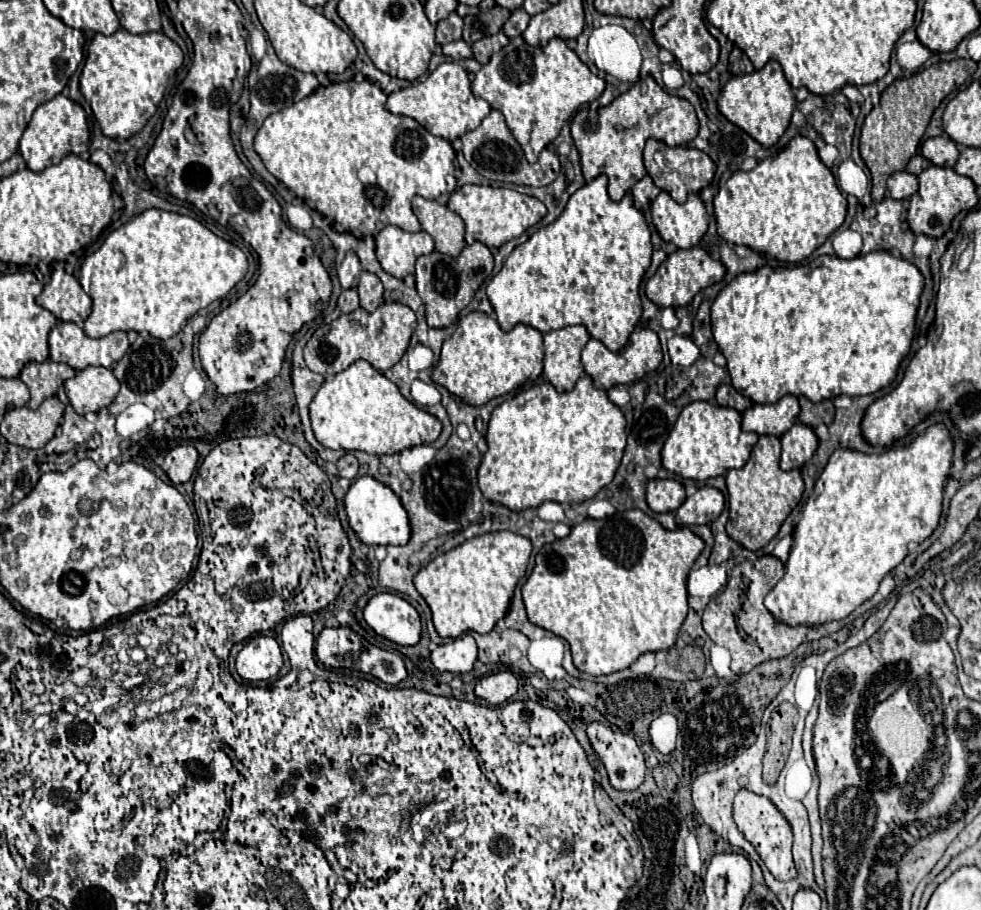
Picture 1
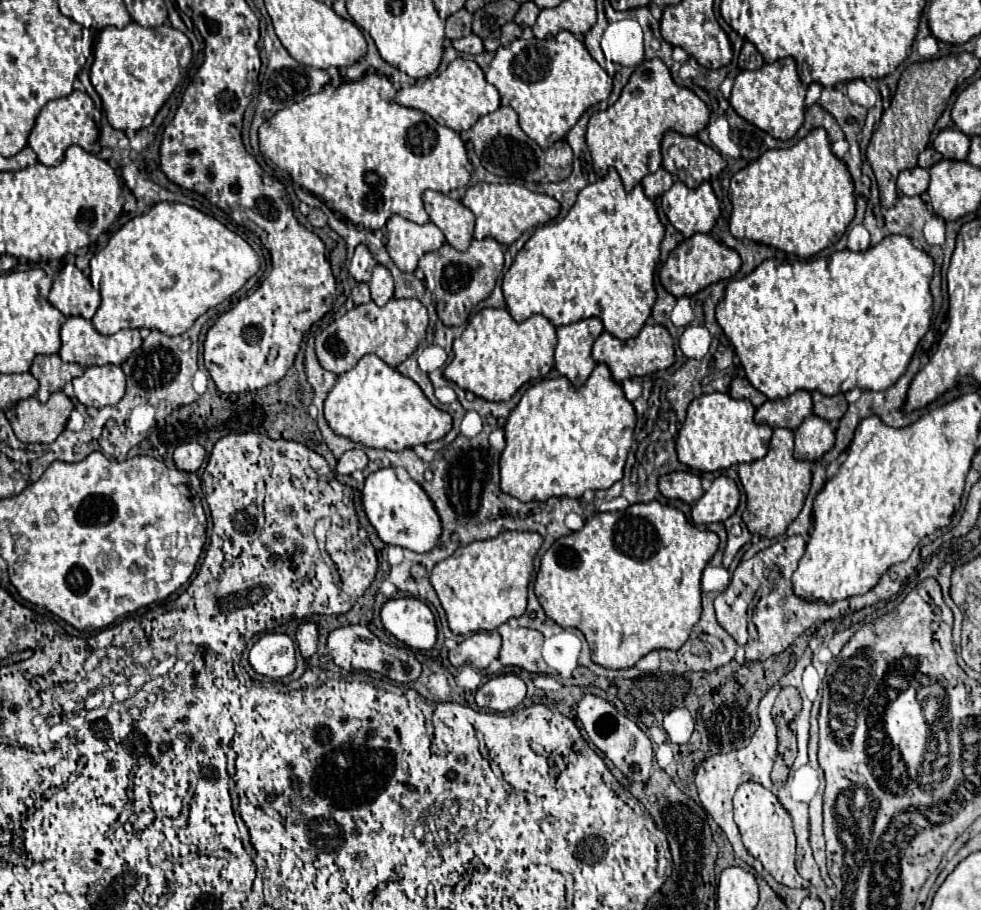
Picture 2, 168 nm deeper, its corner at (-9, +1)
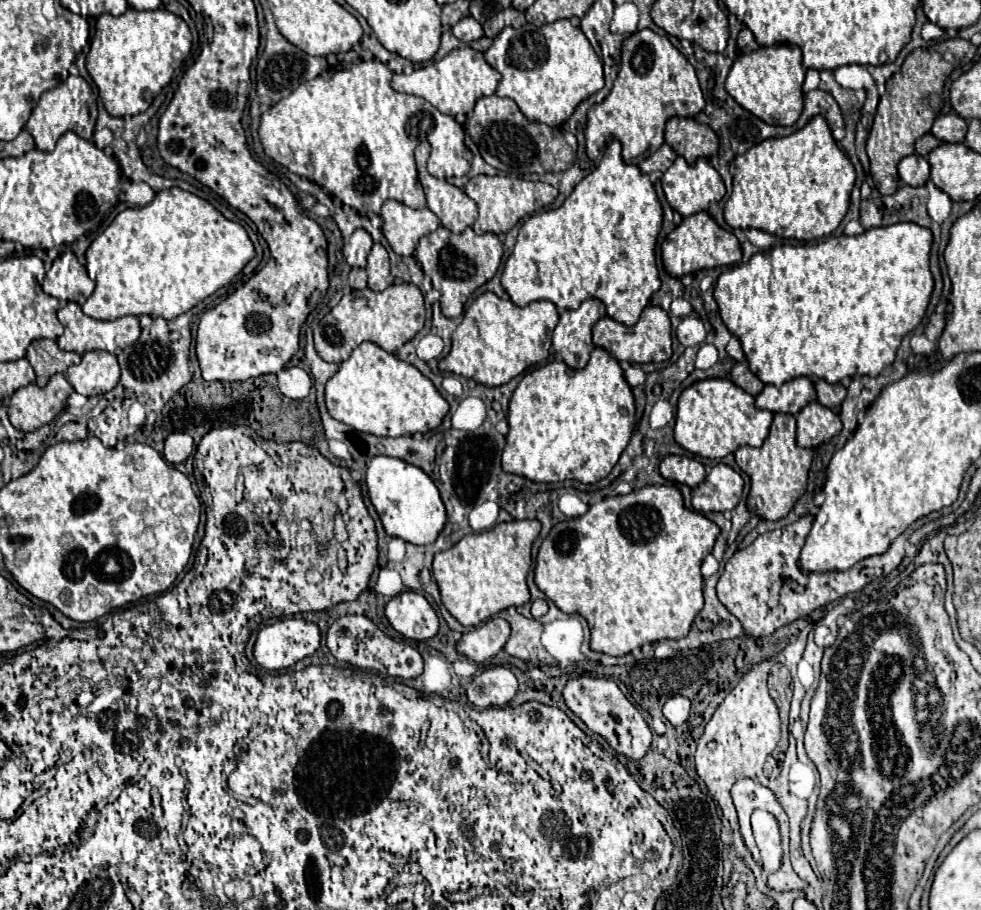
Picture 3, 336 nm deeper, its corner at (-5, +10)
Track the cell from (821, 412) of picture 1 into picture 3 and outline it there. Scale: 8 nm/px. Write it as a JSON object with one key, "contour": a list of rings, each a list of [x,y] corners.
{"contour":[[[824,379],[816,381],[816,393],[818,393],[818,401],[830,409],[838,409],[840,403],[846,397],[846,389],[842,383],[828,383]]]}

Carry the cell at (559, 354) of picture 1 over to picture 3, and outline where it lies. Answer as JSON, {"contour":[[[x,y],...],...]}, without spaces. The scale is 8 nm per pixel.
{"contour":[[[588,299],[578,309],[566,309],[560,313],[560,321],[552,333],[552,347],[568,367],[586,367],[590,351],[594,349],[592,327],[604,315],[604,303],[598,299]]]}

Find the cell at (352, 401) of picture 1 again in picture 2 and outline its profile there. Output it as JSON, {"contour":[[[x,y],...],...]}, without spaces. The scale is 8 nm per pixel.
{"contour":[[[366,354],[352,370],[338,376],[338,382],[334,384],[334,388],[328,392],[324,400],[324,416],[334,434],[364,444],[366,448],[384,448],[392,452],[400,452],[404,448],[414,448],[418,444],[440,440],[452,428],[452,416],[448,412],[442,412],[436,406],[432,406],[414,380],[402,376],[396,368],[390,368],[374,354]]]}

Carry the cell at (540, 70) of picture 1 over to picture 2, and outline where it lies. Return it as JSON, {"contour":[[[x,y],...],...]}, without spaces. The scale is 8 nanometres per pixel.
{"contour":[[[566,30],[546,40],[516,38],[508,48],[498,48],[486,70],[486,82],[496,86],[502,106],[516,110],[520,128],[542,150],[562,140],[586,108],[606,100],[612,92],[612,78]]]}

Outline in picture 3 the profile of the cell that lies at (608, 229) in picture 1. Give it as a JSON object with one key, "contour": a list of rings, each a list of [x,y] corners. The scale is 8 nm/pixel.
{"contour":[[[614,139],[606,147],[598,167],[574,187],[570,197],[558,209],[534,213],[524,221],[516,239],[516,247],[504,263],[502,285],[510,299],[520,307],[532,301],[548,299],[558,309],[576,309],[586,299],[600,299],[606,305],[608,317],[624,325],[634,325],[650,297],[660,289],[654,251],[660,227],[662,205],[656,197],[650,177],[640,173],[636,165],[622,161],[620,141]]]}

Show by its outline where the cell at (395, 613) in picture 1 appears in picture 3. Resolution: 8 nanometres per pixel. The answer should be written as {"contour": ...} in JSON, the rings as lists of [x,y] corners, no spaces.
{"contour":[[[404,591],[388,601],[386,617],[390,625],[408,639],[426,641],[438,633],[438,615],[422,593]]]}

